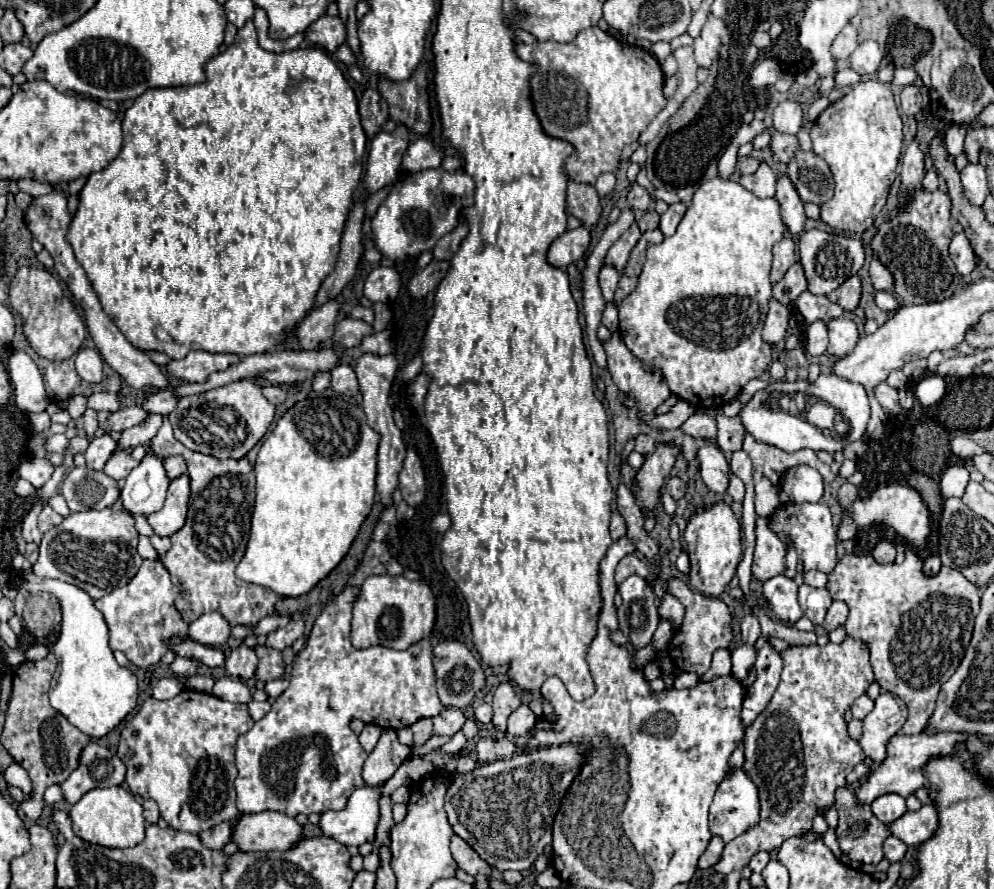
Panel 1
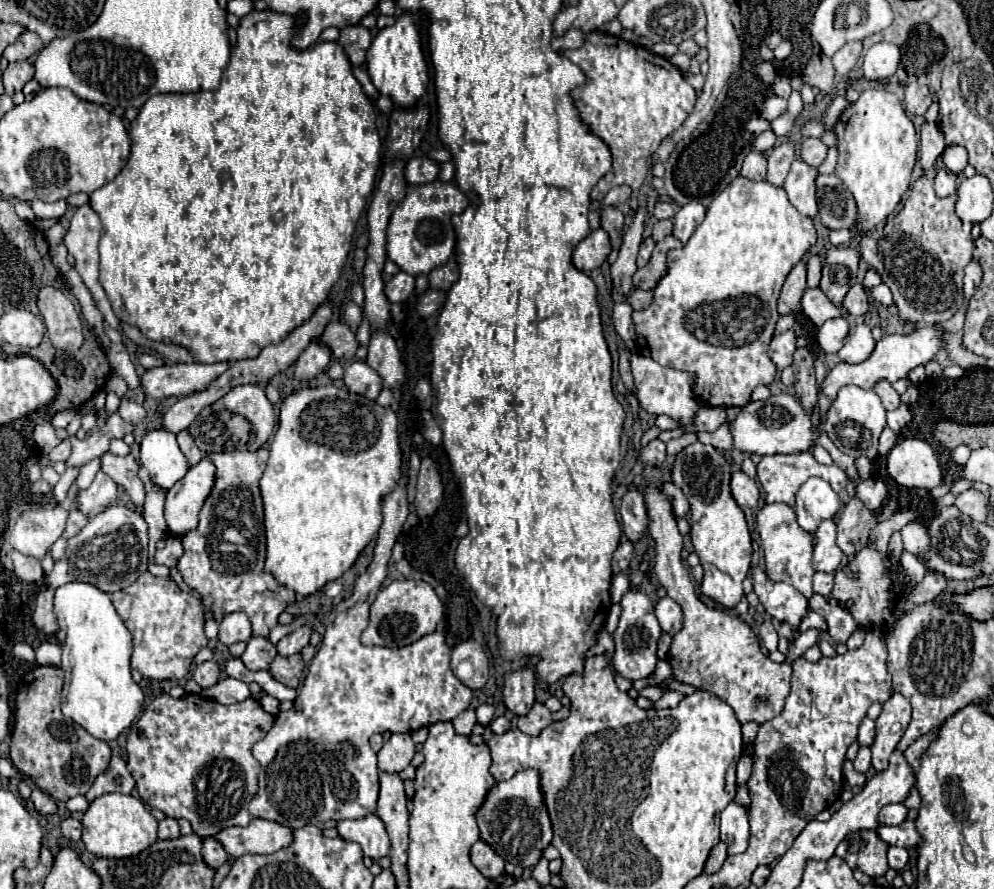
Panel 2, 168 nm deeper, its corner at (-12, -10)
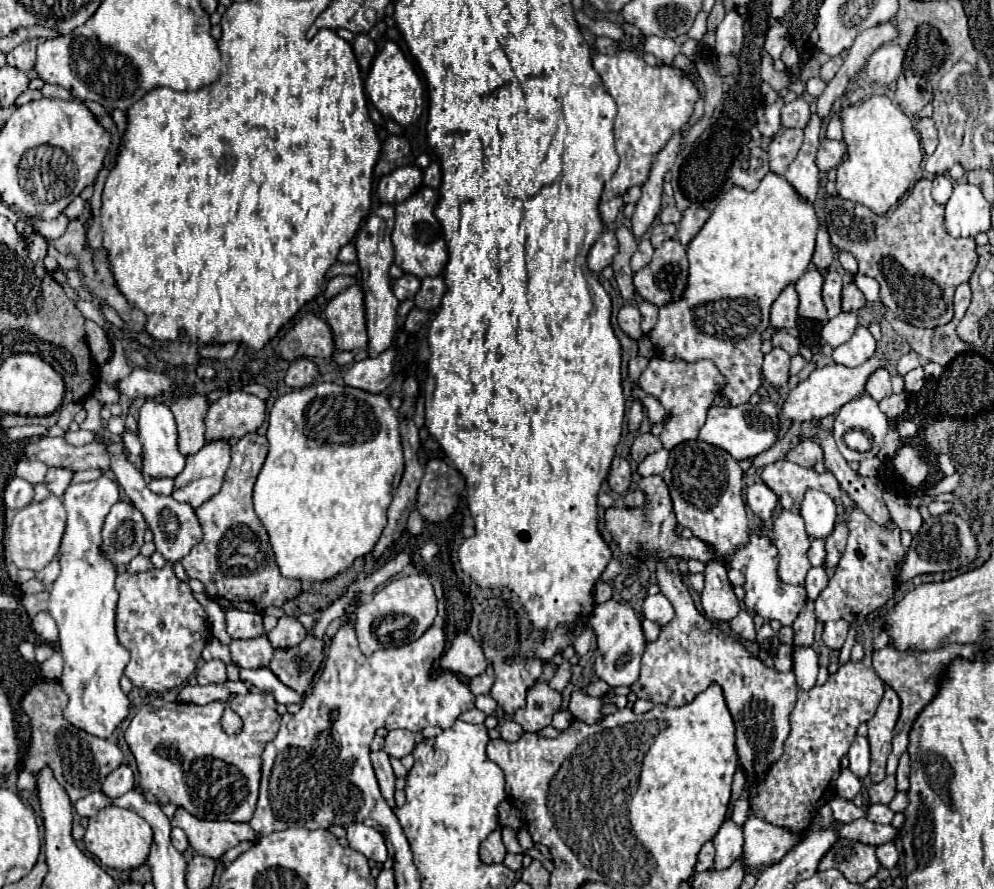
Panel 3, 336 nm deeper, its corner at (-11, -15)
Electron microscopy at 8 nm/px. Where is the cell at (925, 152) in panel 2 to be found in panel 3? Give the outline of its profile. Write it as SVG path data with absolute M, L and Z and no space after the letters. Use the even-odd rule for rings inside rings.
M925 117L925 119L919 119L917 129L919 129L919 135L921 135L921 145L925 149L925 155L929 157L935 151L935 147L937 147L937 129L935 129L935 123L933 123L933 119Z

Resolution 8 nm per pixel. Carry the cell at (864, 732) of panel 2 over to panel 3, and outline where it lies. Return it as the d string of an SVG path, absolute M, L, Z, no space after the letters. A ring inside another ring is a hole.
M857 735L855 741L849 747L849 769L859 777L865 779L865 775L869 773L869 743L867 737Z

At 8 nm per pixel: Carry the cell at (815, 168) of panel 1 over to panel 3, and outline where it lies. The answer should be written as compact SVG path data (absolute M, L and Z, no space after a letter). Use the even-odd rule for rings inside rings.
M919 179L919 181L915 183L915 187L911 189L907 199L898 208L888 212L885 217L875 215L873 211L869 211L869 209L863 207L863 205L845 201L845 199L839 197L839 195L835 195L835 197L829 195L829 197L825 199L825 205L823 205L823 213L825 213L825 219L823 219L823 221L825 221L827 231L829 231L829 235L831 235L831 243L833 243L837 249L849 251L849 253L857 259L857 263L859 263L859 275L873 277L873 279L877 279L877 281L881 283L881 301L883 301L883 305L885 305L897 319L901 319L901 321L905 321L905 323L911 323L911 325L915 325L915 327L939 327L939 325L947 325L947 323L953 319L953 295L955 295L955 287L961 285L961 283L965 283L965 281L969 281L969 277L971 277L971 273L973 273L973 269L975 269L973 259L977 261L975 241L973 241L973 239L955 239L955 237L951 237L951 235L945 231L945 225L943 225L943 209L945 209L945 207L939 205L939 203L935 203L933 197L931 197L931 181L929 181L929 179Z

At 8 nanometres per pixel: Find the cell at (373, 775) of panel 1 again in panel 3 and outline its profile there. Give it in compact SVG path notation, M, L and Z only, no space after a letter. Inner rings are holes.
M395 729L395 731L389 731L387 737L385 737L385 751L389 757L395 757L395 759L403 759L405 755L413 753L413 747L415 747L415 735L411 731L405 731L405 729Z

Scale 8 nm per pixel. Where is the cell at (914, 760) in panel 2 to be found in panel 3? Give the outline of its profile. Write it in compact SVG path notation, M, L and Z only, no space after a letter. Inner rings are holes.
M903 753L899 759L899 767L897 767L897 789L899 791L907 791L909 789L909 753Z

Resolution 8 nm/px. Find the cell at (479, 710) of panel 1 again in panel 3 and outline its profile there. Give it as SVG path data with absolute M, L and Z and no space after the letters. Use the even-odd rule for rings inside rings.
M505 721L499 727L499 733L501 733L501 739L505 739L505 741L517 741L523 735L523 729L515 721Z

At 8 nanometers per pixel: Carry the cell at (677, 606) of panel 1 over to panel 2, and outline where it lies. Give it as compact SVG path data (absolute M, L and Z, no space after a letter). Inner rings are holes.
M668 596L660 598L656 602L656 606L654 606L654 614L656 614L658 622L660 622L660 628L664 632L668 632L670 636L676 634L676 630L680 630L680 626L682 626L682 610L672 598L668 598Z

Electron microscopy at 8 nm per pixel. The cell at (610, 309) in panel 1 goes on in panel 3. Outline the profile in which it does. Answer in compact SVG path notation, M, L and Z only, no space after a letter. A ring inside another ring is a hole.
M625 305L625 307L621 307L621 309L619 309L619 315L617 315L617 323L619 323L621 331L623 331L625 335L629 335L631 339L637 341L637 339L643 337L641 327L639 327L641 315L639 315L639 311L637 311L635 305Z

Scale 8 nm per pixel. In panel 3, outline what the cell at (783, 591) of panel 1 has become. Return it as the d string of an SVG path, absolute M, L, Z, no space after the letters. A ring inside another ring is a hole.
M755 533L749 535L749 543L741 549L735 551L735 557L731 561L733 569L743 571L745 575L745 605L749 611L755 611L763 619L777 619L783 625L791 625L797 615L803 611L807 593L805 587L795 587L795 585L785 585L777 579L777 549L767 537L759 537Z

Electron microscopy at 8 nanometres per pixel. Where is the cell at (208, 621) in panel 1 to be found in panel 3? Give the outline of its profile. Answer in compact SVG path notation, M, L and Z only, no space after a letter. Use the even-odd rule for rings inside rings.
M231 609L225 613L225 619L231 639L253 639L263 635L263 615L259 613L243 613Z

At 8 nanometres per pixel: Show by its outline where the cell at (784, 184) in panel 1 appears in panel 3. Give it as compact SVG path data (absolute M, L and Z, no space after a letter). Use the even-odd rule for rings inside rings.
M811 113L811 119L807 127L803 129L803 145L799 149L799 155L785 171L785 179L795 187L797 195L807 201L815 203L817 189L819 189L819 169L815 165L815 153L819 147L819 135L821 135L821 119L817 113Z

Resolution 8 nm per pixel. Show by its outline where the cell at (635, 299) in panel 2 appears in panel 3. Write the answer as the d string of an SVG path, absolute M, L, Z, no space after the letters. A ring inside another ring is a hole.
M641 301L641 303L637 303L637 309L639 309L641 317L643 317L641 331L647 335L653 329L653 325L657 323L657 305L653 305L649 301Z

